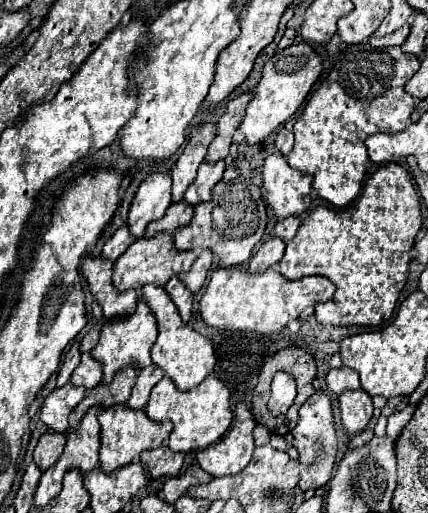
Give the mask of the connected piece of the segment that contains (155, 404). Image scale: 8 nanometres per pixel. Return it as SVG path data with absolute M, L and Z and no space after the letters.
M164 376L150 394L146 414L154 422L172 422L174 424L174 430L172 430L170 442L168 442L168 448L172 452L184 452L184 454L196 452L196 450L202 450L202 448L214 444L216 440L220 440L222 434L230 428L230 424L232 424L230 392L214 376L208 376L200 386L196 386L194 390L188 390L188 392L176 390L172 380Z

